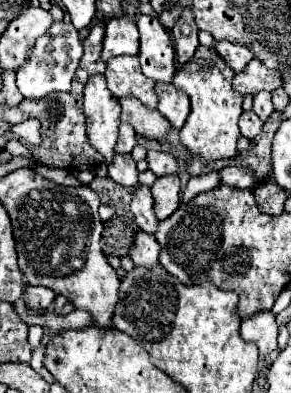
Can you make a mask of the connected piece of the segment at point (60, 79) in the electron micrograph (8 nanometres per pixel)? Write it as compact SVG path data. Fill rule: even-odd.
M53 23L51 29L39 37L31 57L27 59L25 67L17 71L17 87L25 99L43 99L53 91L69 91L71 79L75 75L75 69L79 65L79 59L83 55L83 45L77 35L77 29L69 23Z

